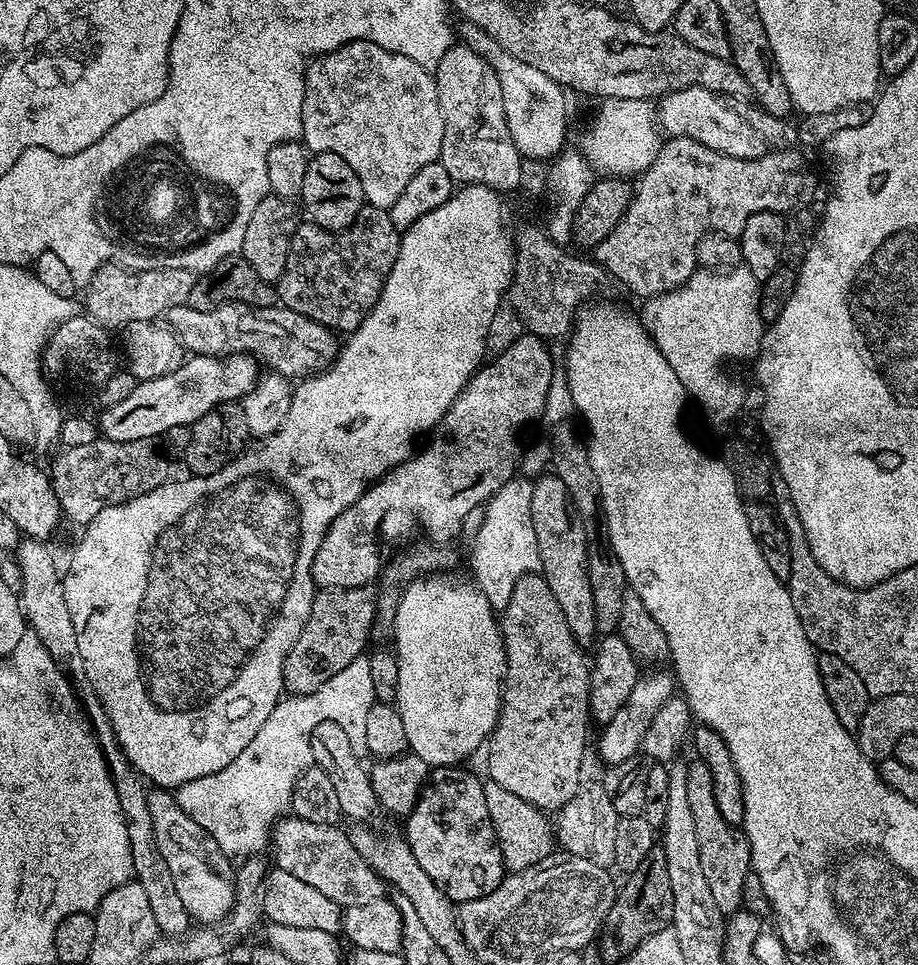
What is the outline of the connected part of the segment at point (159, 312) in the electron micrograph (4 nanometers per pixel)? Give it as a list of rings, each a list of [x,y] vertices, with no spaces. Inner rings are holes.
[[[105,262],[97,268],[92,280],[86,285],[86,315],[94,323],[101,324],[105,330],[120,330],[139,320],[155,321],[174,306],[187,304],[197,279],[197,273],[185,268],[159,268],[137,272],[134,268]]]

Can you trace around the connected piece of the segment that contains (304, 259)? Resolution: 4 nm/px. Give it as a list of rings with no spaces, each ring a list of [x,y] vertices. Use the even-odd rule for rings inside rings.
[[[366,206],[354,223],[343,232],[331,232],[311,222],[301,223],[292,236],[286,270],[278,281],[279,303],[337,334],[355,332],[380,300],[380,291],[384,289],[384,283],[388,281],[388,275],[392,273],[392,267],[400,253],[401,239],[401,229],[387,208]]]

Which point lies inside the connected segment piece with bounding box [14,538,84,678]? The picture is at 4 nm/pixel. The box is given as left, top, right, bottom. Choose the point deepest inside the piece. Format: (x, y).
(41, 596)

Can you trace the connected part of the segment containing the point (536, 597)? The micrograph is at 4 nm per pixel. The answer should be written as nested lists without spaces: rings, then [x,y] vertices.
[[[529,574],[528,584],[520,584],[520,588],[514,588],[516,596],[510,594],[510,602],[512,608],[506,605],[499,617],[500,633],[504,639],[504,653],[508,659],[508,670],[504,678],[504,694],[500,702],[500,716],[496,719],[496,728],[492,732],[490,739],[486,744],[486,752],[488,748],[488,776],[487,779],[502,786],[506,790],[510,790],[510,794],[518,794],[518,798],[522,798],[530,805],[539,810],[559,810],[566,806],[566,802],[570,802],[570,798],[574,798],[577,792],[581,791],[580,784],[580,767],[584,764],[584,747],[588,744],[588,724],[590,725],[590,713],[588,710],[588,685],[590,683],[590,664],[586,659],[580,664],[585,653],[576,656],[576,653],[582,650],[581,645],[572,648],[572,643],[577,641],[572,637],[570,626],[566,626],[566,618],[562,614],[562,606],[558,606],[558,598],[554,598],[554,594],[548,596],[551,592],[550,586],[544,588],[547,582],[540,584],[540,574]]]

